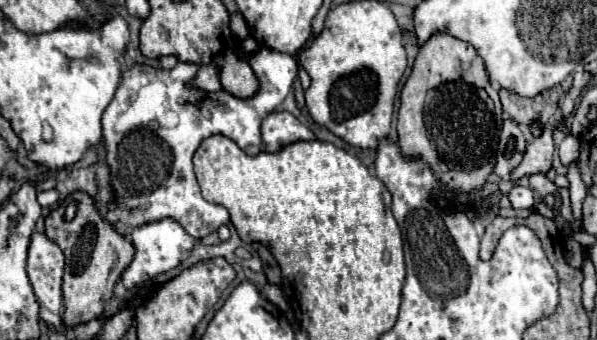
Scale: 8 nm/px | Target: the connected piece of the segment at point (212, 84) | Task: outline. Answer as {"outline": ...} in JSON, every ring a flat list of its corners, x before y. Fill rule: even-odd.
{"outline":[[203,64,193,84,197,88,207,90,207,92,221,90,221,80,219,80,219,68,217,68,217,64]]}

